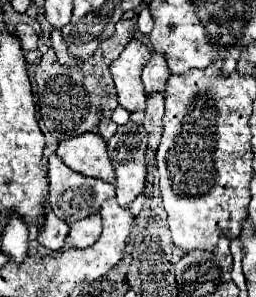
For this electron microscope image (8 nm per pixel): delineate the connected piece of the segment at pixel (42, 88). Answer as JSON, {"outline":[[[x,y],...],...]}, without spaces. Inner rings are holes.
{"outline":[[[119,20],[115,34],[101,42],[97,52],[87,60],[79,62],[79,70],[71,70],[61,66],[55,58],[53,50],[41,56],[35,68],[35,82],[37,82],[37,120],[43,132],[49,132],[57,142],[85,134],[97,132],[101,118],[111,116],[117,108],[117,94],[109,74],[109,64],[121,54],[125,44],[135,36],[137,26],[133,20]]]}

